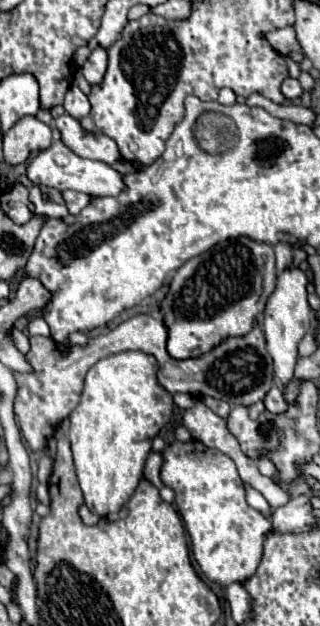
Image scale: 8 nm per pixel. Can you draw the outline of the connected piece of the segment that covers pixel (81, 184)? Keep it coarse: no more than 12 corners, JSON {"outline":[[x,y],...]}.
{"outline":[[38,152],[30,182],[90,196],[118,196],[126,184],[106,162]]}

